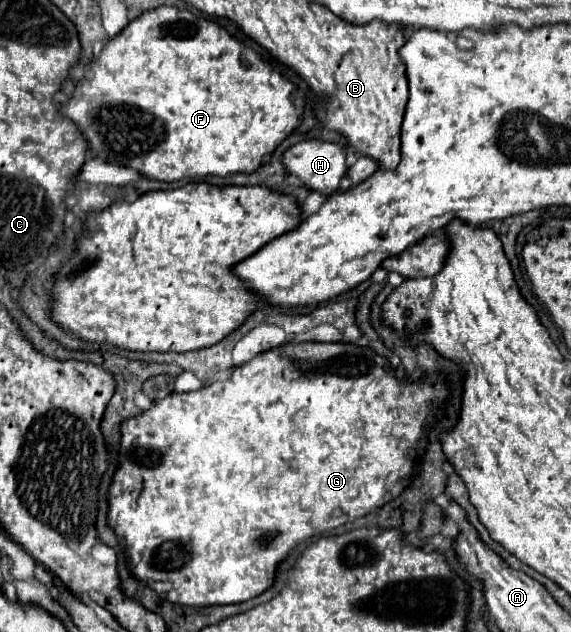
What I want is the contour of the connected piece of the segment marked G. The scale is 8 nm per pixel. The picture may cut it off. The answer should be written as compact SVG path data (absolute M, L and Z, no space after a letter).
M288 341L284 345L278 345L274 349L268 349L260 355L256 355L254 359L242 363L242 367L234 367L230 379L226 381L214 381L210 385L204 385L202 389L196 389L196 391L188 391L188 393L170 393L168 397L164 399L158 399L154 401L154 405L148 409L148 411L142 411L140 415L136 417L130 417L126 421L120 423L120 449L118 449L118 469L114 471L112 475L112 483L108 487L108 527L116 533L116 535L122 535L124 539L124 547L128 551L128 557L130 557L130 571L134 577L142 579L150 589L154 589L160 597L172 601L172 603L182 603L182 605L194 605L194 607L206 607L206 605L226 605L226 603L242 603L242 601L248 601L256 595L260 595L264 589L268 589L272 585L272 579L274 579L274 571L276 571L276 565L280 563L280 559L286 557L286 553L296 547L300 541L312 537L312 535L318 535L322 531L328 531L328 529L334 529L334 527L340 527L344 525L346 521L354 521L358 517L364 517L366 513L370 513L372 509L378 509L382 507L384 503L392 501L394 497L400 495L400 491L412 481L414 477L414 463L418 452L418 441L422 439L422 435L426 434L427 418L430 416L432 409L439 408L438 401L444 401L448 397L448 389L444 387L442 381L430 381L430 379L424 379L424 383L404 383L400 379L396 379L394 375L394 369L390 367L390 361L376 355L374 351L370 351L368 347L358 347L358 345L352 345L352 343L312 343L312 341L302 341L302 343L296 343L296 341Z

